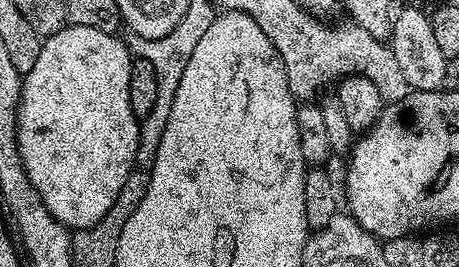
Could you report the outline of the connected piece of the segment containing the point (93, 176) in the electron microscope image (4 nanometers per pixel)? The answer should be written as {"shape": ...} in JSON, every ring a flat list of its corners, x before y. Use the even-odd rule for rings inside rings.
{"shape":[[63,27,43,39,37,65,23,76,17,127,21,161,33,189,37,189,41,201,45,201,45,209,72,232,97,225,101,217,113,209,121,185,125,185,132,171,136,170,140,120,135,118,129,105,133,52,119,38,118,34,110,35,101,29]]}

